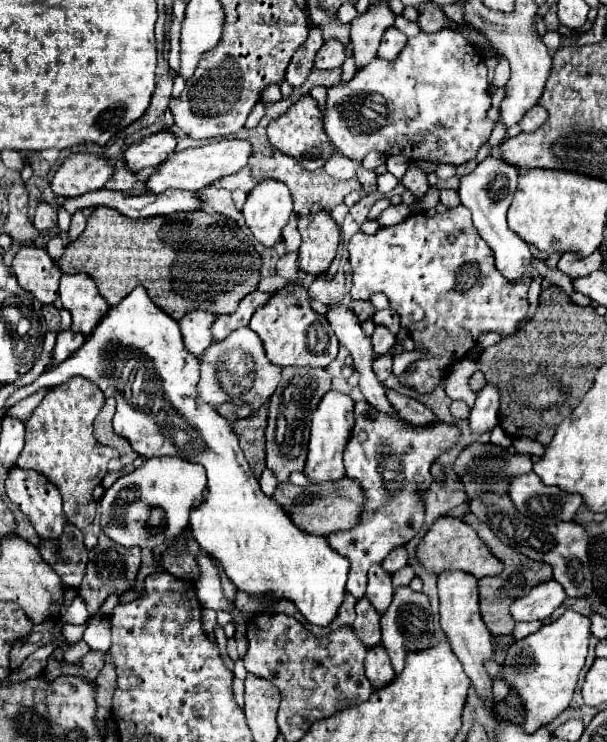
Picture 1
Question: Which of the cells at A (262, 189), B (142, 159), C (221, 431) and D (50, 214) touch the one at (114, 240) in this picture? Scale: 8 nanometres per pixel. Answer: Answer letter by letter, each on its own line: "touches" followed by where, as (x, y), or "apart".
A: touches (248, 232)
B: apart
C: touches (151, 301)
D: apart

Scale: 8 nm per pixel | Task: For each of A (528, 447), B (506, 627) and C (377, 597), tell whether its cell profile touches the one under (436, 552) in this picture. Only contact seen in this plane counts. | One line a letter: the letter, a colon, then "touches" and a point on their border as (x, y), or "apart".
A: apart
B: touches (486, 548)
C: apart

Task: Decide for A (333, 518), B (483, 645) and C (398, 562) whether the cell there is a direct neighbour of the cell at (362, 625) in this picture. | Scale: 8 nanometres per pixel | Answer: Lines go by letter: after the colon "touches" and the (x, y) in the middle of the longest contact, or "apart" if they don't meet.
A: apart
B: apart
C: apart

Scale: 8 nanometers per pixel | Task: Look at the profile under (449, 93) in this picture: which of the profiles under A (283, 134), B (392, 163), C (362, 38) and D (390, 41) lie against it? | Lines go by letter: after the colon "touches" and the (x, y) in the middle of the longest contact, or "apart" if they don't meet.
A: touches (327, 134)
B: touches (400, 155)
C: touches (367, 64)
D: touches (397, 56)

